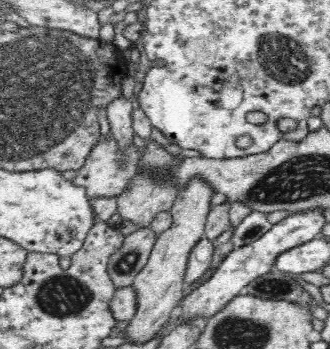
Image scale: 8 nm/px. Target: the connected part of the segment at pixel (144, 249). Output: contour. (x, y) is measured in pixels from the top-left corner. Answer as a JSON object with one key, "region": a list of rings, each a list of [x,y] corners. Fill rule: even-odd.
{"region":[[[144,227],[123,239],[122,247],[111,255],[108,264],[109,276],[117,288],[132,284],[135,275],[147,264],[157,237],[155,230]]]}

